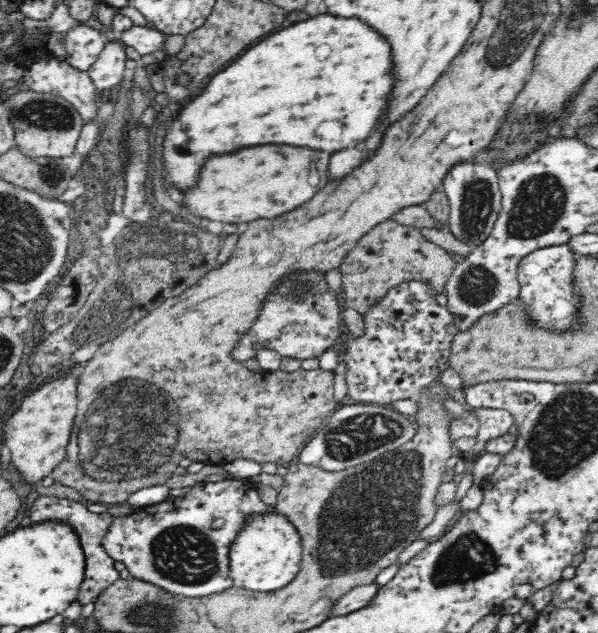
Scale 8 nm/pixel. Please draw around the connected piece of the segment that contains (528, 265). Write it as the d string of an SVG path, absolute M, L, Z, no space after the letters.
M563 244L537 249L520 261L518 267L519 298L526 315L536 327L549 331L569 331L573 327L579 327L577 315L579 315L581 300L573 290L575 257L571 247Z

